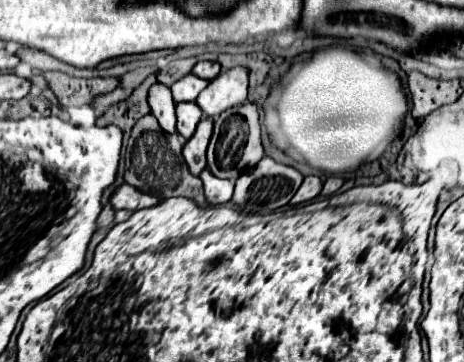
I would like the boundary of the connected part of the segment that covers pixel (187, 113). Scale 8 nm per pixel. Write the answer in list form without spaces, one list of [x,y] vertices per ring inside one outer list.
[[[178,103],[176,105],[176,117],[178,117],[178,133],[184,137],[184,139],[190,139],[198,121],[202,119],[202,111],[196,103]]]

